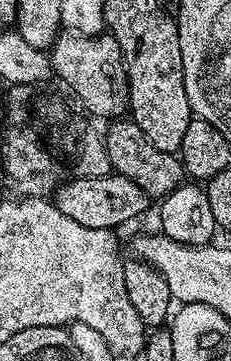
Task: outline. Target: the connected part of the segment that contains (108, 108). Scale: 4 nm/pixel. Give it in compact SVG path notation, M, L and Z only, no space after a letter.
M70 31L55 37L49 49L51 71L83 103L82 111L92 117L100 116L103 122L126 117L129 112L127 103L127 68L123 64L121 50L114 42L102 44L102 39L87 38Z

